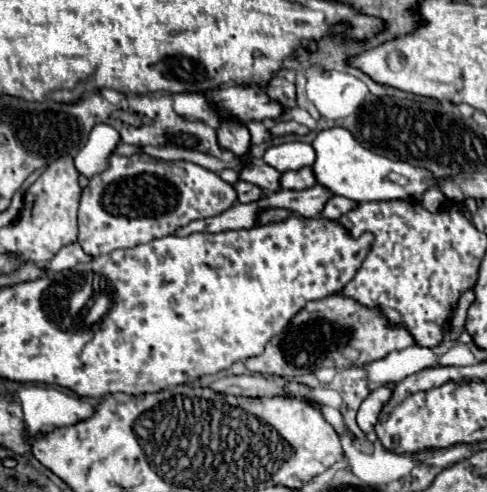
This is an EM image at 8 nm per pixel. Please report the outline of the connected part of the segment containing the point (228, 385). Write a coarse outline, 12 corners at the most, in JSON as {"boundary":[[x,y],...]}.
{"boundary":[[230,375],[208,385],[226,395],[282,395],[262,375]]}

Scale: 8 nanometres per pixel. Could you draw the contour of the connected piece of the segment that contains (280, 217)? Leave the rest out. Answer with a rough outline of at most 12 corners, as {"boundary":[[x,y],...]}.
{"boundary":[[266,209],[258,223],[268,225],[288,219],[286,209]]}

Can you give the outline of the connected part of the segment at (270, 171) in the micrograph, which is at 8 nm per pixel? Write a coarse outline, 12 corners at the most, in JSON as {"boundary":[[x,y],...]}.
{"boundary":[[258,161],[242,165],[240,179],[270,191],[280,187],[280,171]]}

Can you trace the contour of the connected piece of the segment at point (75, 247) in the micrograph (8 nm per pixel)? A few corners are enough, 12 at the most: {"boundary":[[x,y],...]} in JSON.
{"boundary":[[78,243],[62,247],[44,265],[56,273],[90,261]]}

